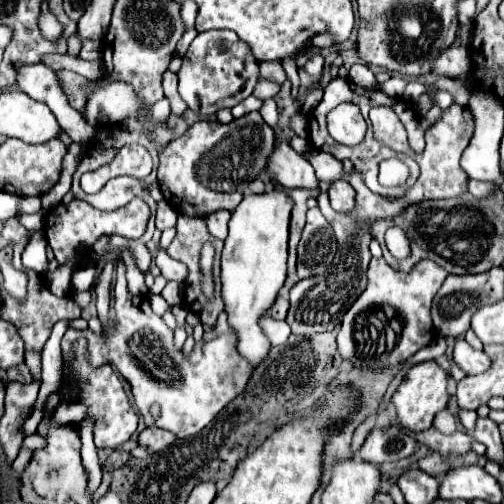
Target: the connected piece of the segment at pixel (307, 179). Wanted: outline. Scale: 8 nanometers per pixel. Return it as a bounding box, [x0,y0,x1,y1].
[266,144,318,188]

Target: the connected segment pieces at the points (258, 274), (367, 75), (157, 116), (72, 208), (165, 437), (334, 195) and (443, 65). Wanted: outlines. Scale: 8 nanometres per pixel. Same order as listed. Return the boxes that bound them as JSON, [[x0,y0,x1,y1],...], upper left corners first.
[[222,192,292,368],[348,64,378,88],[149,98,170,124],[44,198,150,270],[138,426,176,454],[328,182,356,212],[430,46,470,78]]

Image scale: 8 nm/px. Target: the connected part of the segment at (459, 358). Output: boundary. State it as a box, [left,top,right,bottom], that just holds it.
[454,340,492,374]

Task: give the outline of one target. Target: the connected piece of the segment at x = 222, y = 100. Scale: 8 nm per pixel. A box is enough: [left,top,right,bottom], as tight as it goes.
[178,30,258,114]

